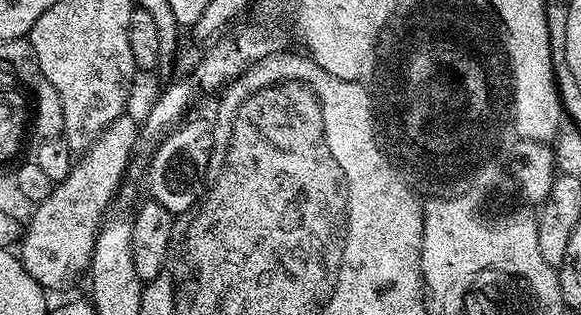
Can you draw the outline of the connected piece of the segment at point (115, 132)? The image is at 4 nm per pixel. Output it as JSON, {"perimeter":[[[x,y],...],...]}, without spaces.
{"perimeter":[[[130,114],[116,118],[103,130],[93,148],[75,163],[68,178],[57,181],[52,194],[31,211],[34,213],[20,236],[20,259],[43,290],[66,288],[89,269],[98,230],[107,215],[106,207],[113,202],[134,156],[134,147],[139,144],[139,121],[134,121]]]}

